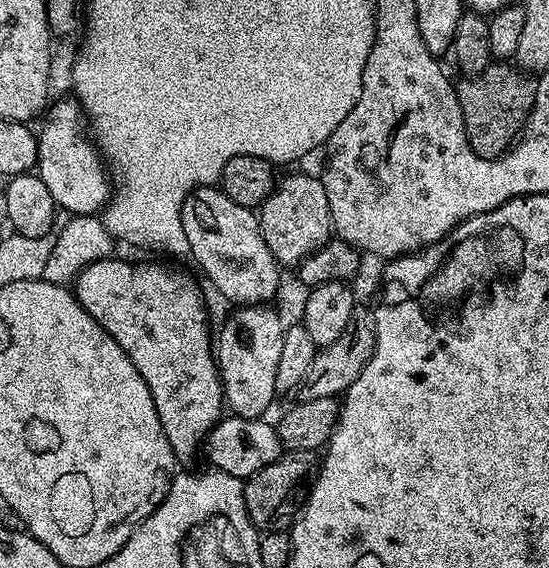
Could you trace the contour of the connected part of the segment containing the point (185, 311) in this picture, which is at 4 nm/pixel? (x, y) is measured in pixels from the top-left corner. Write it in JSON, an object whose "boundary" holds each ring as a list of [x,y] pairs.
{"boundary":[[[110,256],[103,260],[99,260],[95,264],[91,264],[87,268],[83,268],[83,272],[77,275],[75,279],[75,293],[77,299],[79,300],[79,304],[83,304],[85,311],[112,336],[115,340],[115,344],[119,344],[119,348],[123,348],[123,352],[127,352],[127,356],[131,360],[131,364],[135,364],[139,376],[143,376],[147,388],[151,392],[151,400],[155,400],[155,412],[159,412],[159,424],[163,424],[163,432],[171,444],[174,459],[176,459],[178,463],[189,462],[196,454],[199,454],[206,436],[209,435],[209,431],[212,430],[223,417],[221,375],[217,369],[217,359],[214,354],[215,346],[211,341],[211,334],[209,338],[209,314],[205,311],[205,302],[201,299],[201,290],[193,283],[191,275],[184,274],[183,271],[176,270],[173,266],[160,266],[157,262],[124,262],[123,259],[117,257],[118,256]]]}

